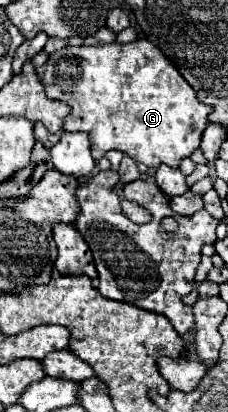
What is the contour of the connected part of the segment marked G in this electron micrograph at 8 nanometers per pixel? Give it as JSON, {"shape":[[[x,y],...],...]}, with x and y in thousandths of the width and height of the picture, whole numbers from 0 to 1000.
{"shape":[[[605,92],[570,107],[289,112],[211,136],[211,150],[175,170],[175,199],[202,209],[219,238],[272,243],[316,262],[281,291],[281,316],[377,320],[421,388],[439,388],[474,364],[535,364],[649,408],[693,408],[711,393],[781,408],[789,388],[877,354],[877,330],[912,296],[904,286],[930,272],[930,257],[868,243],[860,218],[798,189],[798,180],[781,180],[763,155],[693,121],[693,112],[640,92]]]}

